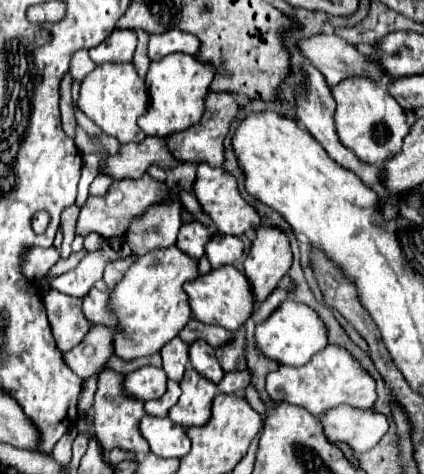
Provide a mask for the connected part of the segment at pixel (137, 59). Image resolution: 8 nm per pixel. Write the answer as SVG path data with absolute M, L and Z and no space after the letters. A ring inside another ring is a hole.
M137 31L137 37L139 37L139 43L137 43L137 51L135 51L135 57L133 57L133 65L139 73L141 79L145 79L147 71L149 71L149 65L151 65L151 59L147 55L147 43L149 43L149 35L145 35L145 31Z

